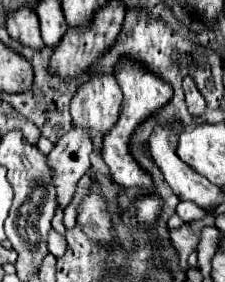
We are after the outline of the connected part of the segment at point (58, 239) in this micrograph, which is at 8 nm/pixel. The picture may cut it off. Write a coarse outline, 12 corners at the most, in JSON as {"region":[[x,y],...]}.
{"region":[[55,230],[49,232],[49,252],[55,258],[65,254],[67,242]]}

